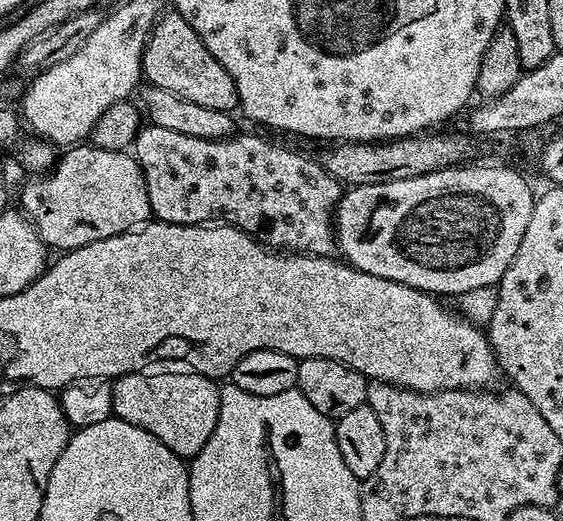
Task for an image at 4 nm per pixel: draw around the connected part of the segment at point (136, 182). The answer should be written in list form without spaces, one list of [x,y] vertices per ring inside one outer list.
[[[76,144],[68,149],[67,155],[60,157],[56,161],[54,167],[38,176],[28,177],[27,183],[23,186],[23,206],[21,205],[22,213],[27,215],[27,219],[35,225],[35,231],[41,236],[41,240],[49,248],[56,246],[56,251],[66,252],[76,250],[85,244],[93,244],[97,240],[105,240],[109,236],[117,236],[118,234],[126,234],[134,231],[136,228],[144,225],[152,217],[151,205],[149,204],[149,196],[145,188],[145,176],[141,172],[139,162],[136,160],[134,153],[127,150],[106,150],[94,144]]]

